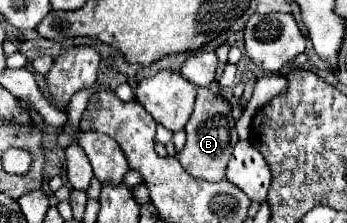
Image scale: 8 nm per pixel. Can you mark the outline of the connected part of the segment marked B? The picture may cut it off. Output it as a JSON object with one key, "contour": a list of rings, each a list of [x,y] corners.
{"contour":[[[199,88],[195,110],[193,110],[193,114],[185,126],[185,132],[187,132],[185,148],[177,154],[177,160],[181,162],[181,166],[193,178],[211,180],[211,182],[223,180],[229,156],[233,152],[233,146],[239,140],[237,130],[235,130],[235,120],[231,116],[231,106],[217,100],[207,88]]]}

